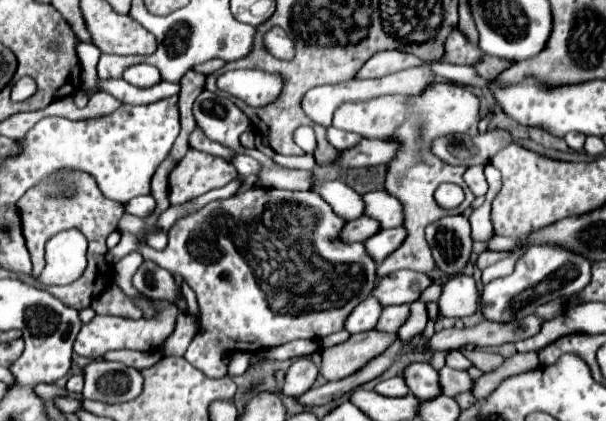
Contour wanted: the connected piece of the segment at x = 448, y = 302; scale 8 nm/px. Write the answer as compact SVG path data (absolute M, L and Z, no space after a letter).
M455 274L443 282L439 312L451 318L471 316L477 310L479 292L475 288L475 280L467 274Z

